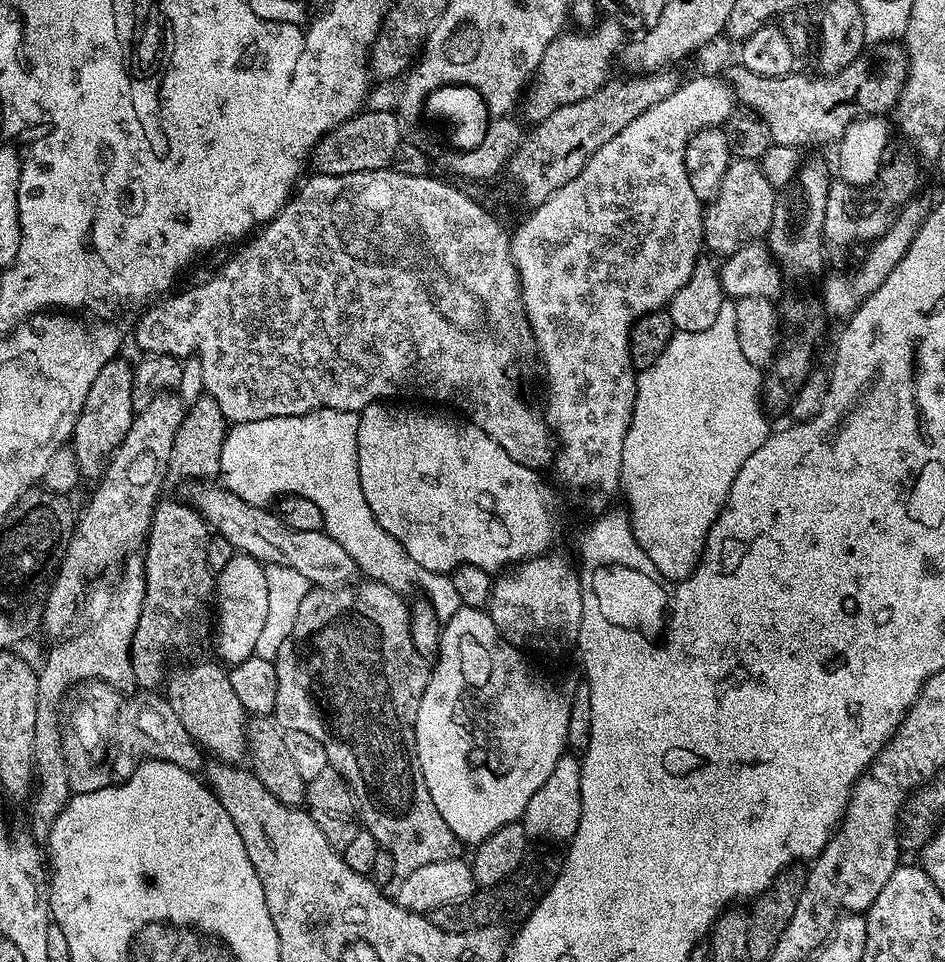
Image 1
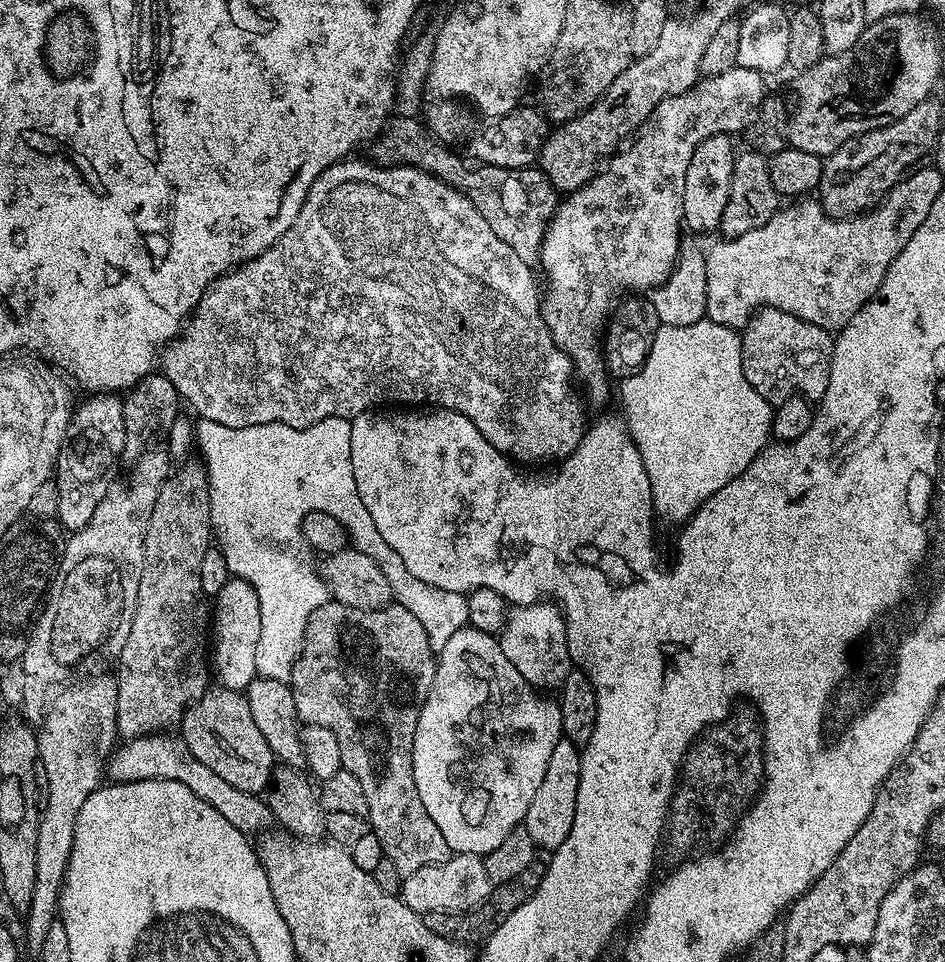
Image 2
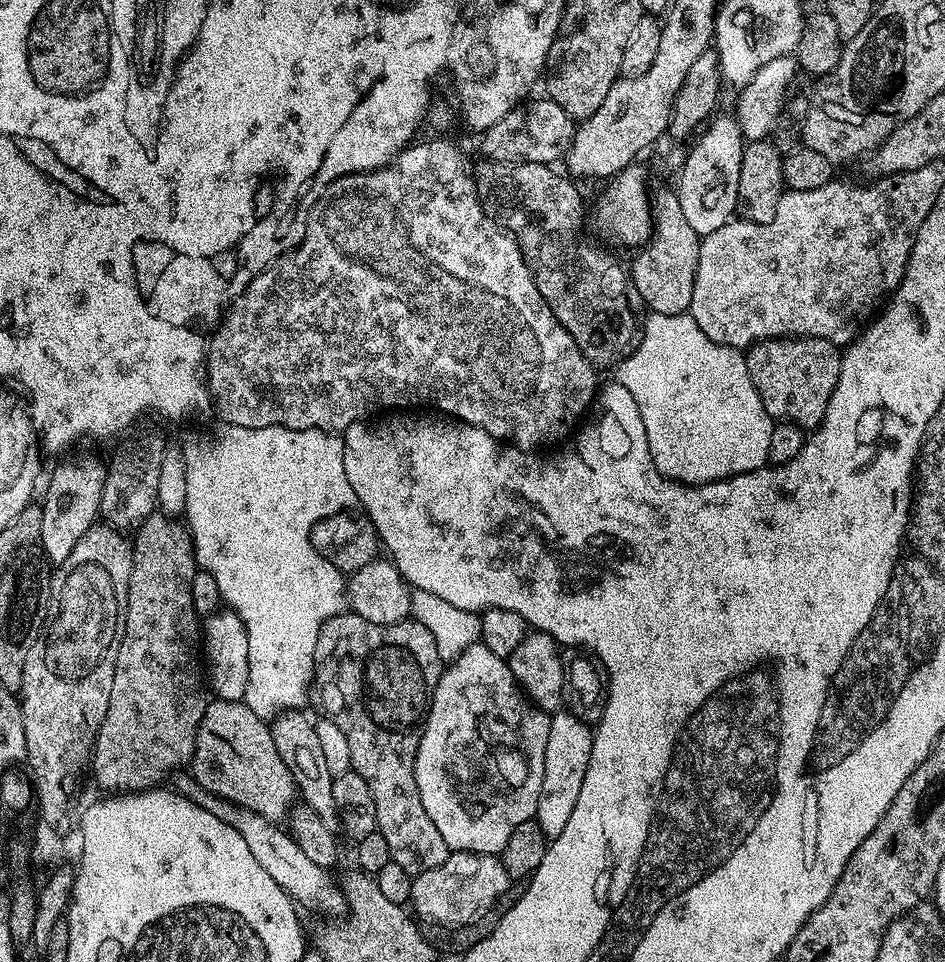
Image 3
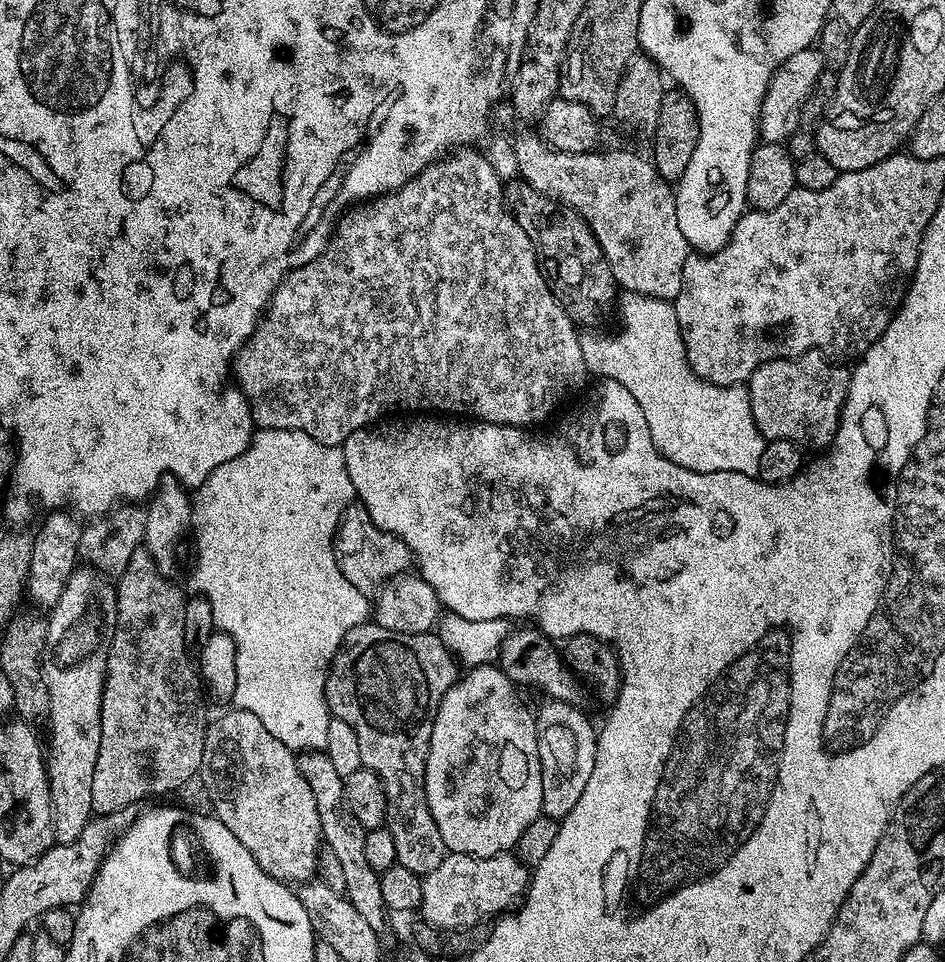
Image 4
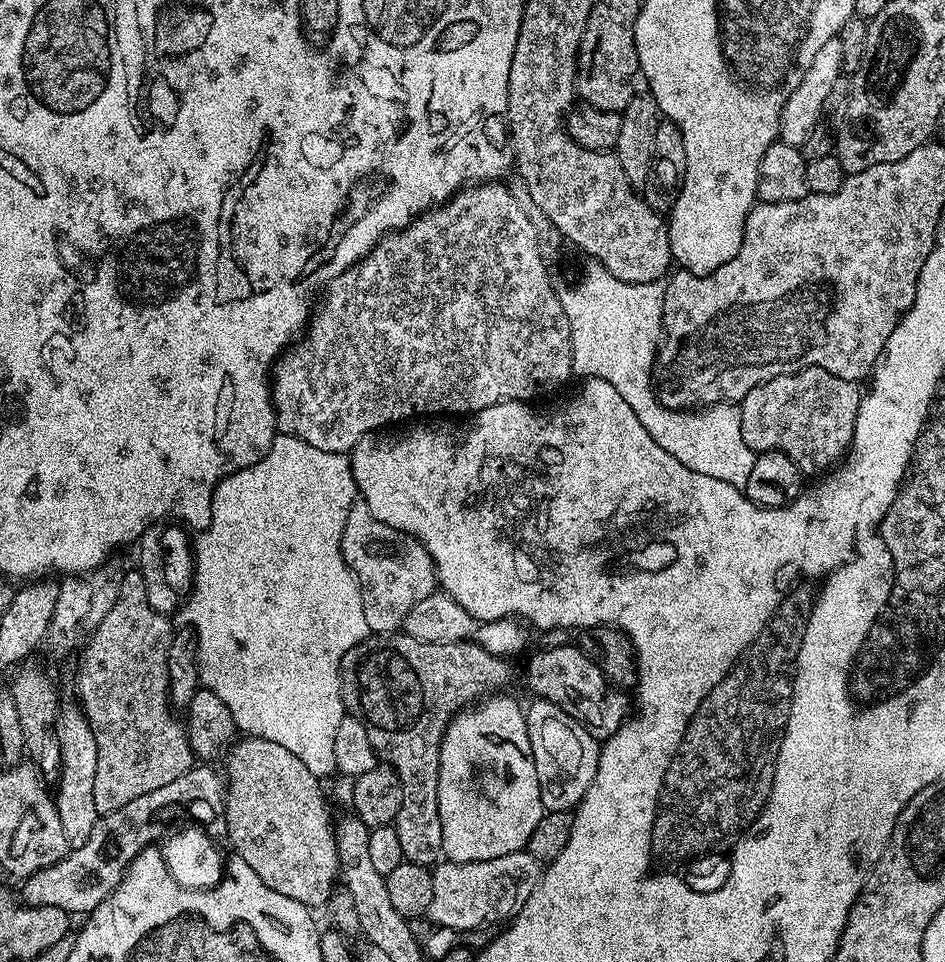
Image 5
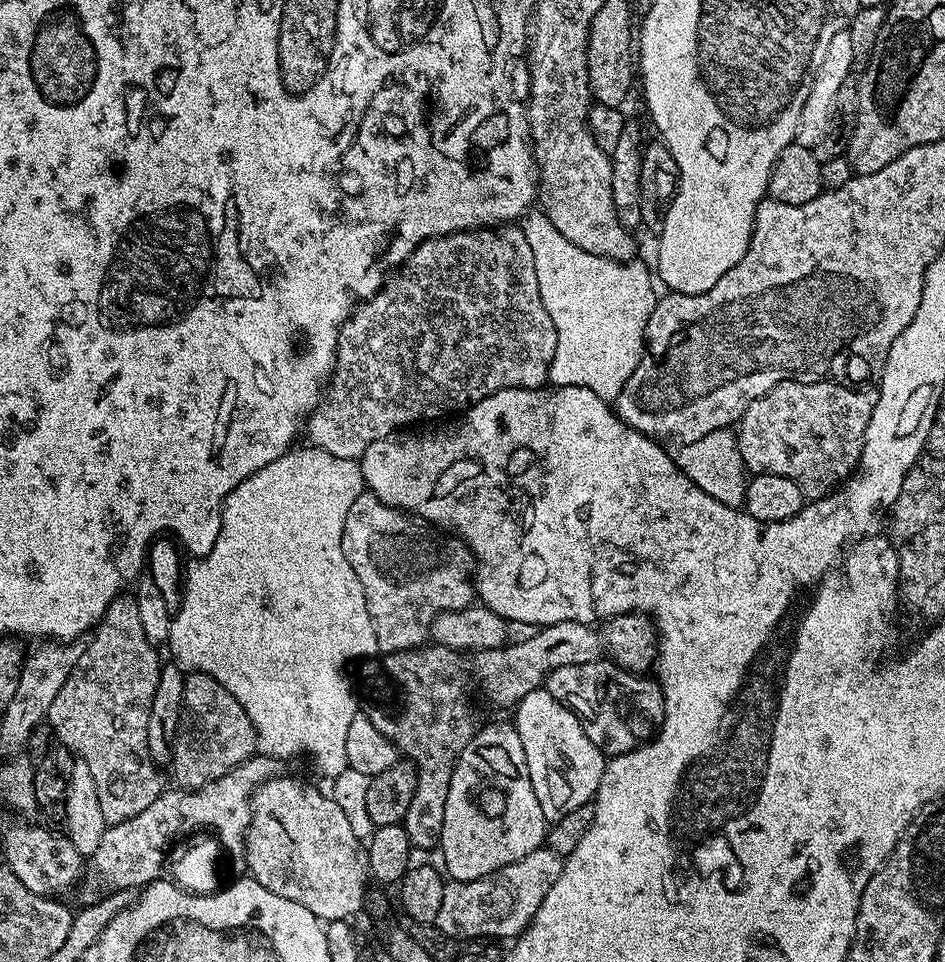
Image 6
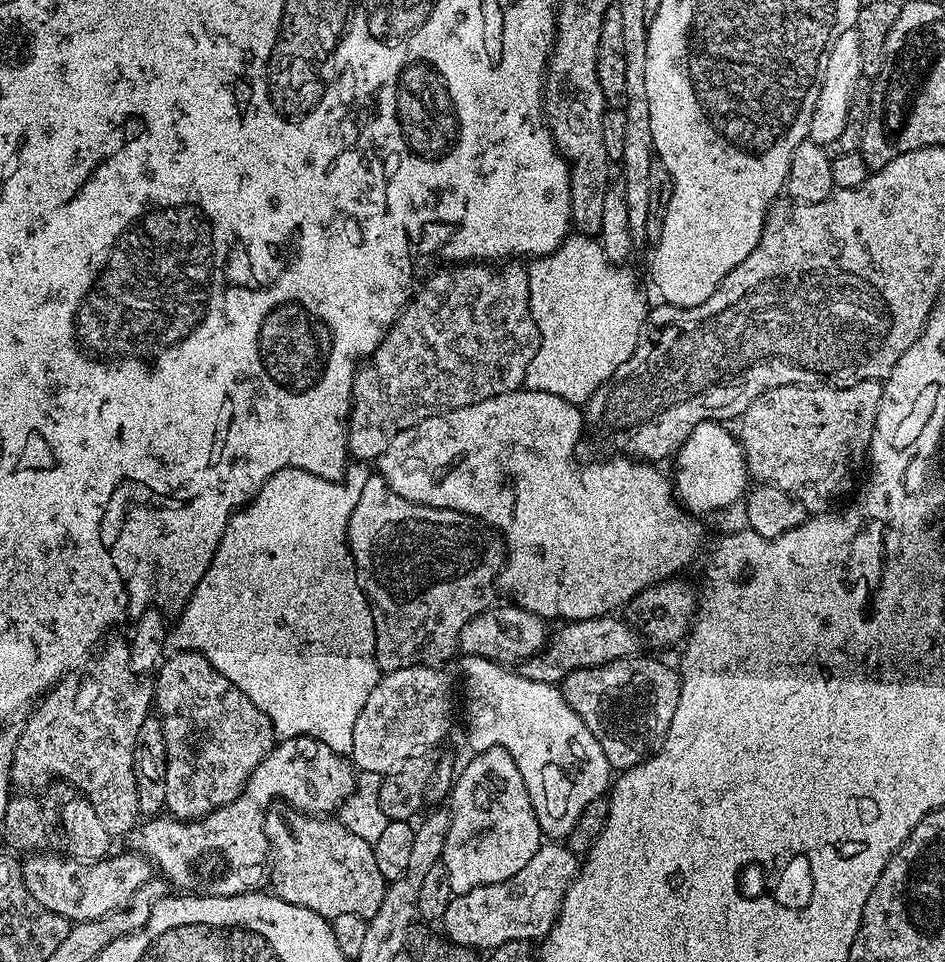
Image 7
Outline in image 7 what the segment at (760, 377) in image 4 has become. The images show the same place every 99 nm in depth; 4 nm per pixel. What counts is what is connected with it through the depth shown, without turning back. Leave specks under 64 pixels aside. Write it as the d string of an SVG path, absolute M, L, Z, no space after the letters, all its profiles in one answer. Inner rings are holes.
M876 380L846 388L791 384L764 391L740 418L742 426L738 439L744 449L749 477L757 483L777 486L786 491L796 501L802 502L807 513L829 511L835 505L833 503L849 490L863 460L865 463L883 393L883 383Z

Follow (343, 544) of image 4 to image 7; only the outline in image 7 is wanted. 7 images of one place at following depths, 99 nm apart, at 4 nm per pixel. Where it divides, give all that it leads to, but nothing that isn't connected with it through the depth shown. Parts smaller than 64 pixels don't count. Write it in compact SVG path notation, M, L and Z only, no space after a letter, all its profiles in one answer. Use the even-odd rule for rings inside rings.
M379 474L369 475L366 486L362 486L362 498L358 498L358 506L354 506L354 514L350 514L350 522L348 523L348 550L352 554L352 563L356 569L356 577L360 583L360 589L364 591L364 597L368 600L368 605L372 607L372 617L374 618L374 630L376 631L376 664L380 667L381 673L393 672L394 670L402 670L403 668L419 668L421 666L444 666L444 663L451 658L452 655L457 655L460 646L460 631L462 626L466 626L466 622L470 622L470 618L474 618L478 614L482 614L493 603L492 595L497 595L498 592L498 577L501 568L504 567L504 542L503 539L497 538L490 534L487 527L481 526L477 521L473 520L471 516L455 512L449 508L431 508L425 504L415 504L406 498L402 498L398 494L394 494L394 490L390 490L390 486Z

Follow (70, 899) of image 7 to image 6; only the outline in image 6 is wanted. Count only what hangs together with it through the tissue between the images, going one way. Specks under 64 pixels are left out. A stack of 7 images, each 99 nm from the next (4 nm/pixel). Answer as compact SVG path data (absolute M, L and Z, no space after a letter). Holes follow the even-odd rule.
M16 822L13 828L8 828L4 832L4 860L3 863L14 874L18 874L18 882L22 882L22 886L26 886L26 890L34 890L34 894L39 896L55 897L56 892L64 892L68 887L75 885L81 879L82 869L85 867L86 860L78 854L78 850L74 850L74 842L70 842L67 835L61 834L59 831L47 832L44 828L32 824L36 822Z

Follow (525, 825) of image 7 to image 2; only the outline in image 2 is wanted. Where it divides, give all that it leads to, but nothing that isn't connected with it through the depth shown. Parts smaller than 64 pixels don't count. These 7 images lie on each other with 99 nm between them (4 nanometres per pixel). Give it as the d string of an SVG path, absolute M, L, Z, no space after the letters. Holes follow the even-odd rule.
M467 626L458 630L458 634L452 635L450 642L446 642L444 649L438 653L434 682L430 686L430 694L422 706L422 714L414 730L412 761L414 762L414 786L418 786L418 798L422 798L422 806L426 806L426 814L434 818L438 830L442 830L442 838L446 838L446 846L450 846L453 854L461 852L483 857L490 854L490 850L495 850L506 839L506 834L510 830L523 825L526 810L530 810L530 802L534 802L534 794L542 782L542 777L546 774L546 762L550 762L550 754L554 754L554 746L562 738L560 705L555 699L547 700L544 696L547 695L533 688L526 682L526 678L522 678L522 674L518 674L518 670L514 670L510 658L502 654L502 646L493 633Z

